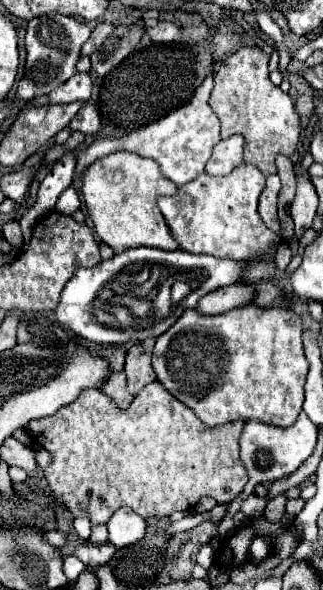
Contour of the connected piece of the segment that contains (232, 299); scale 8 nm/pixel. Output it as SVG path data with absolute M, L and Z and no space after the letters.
M222 286L222 290L212 290L210 294L206 294L206 298L202 298L202 302L198 302L196 310L200 314L224 314L228 310L240 308L250 304L254 298L254 290L248 286Z

